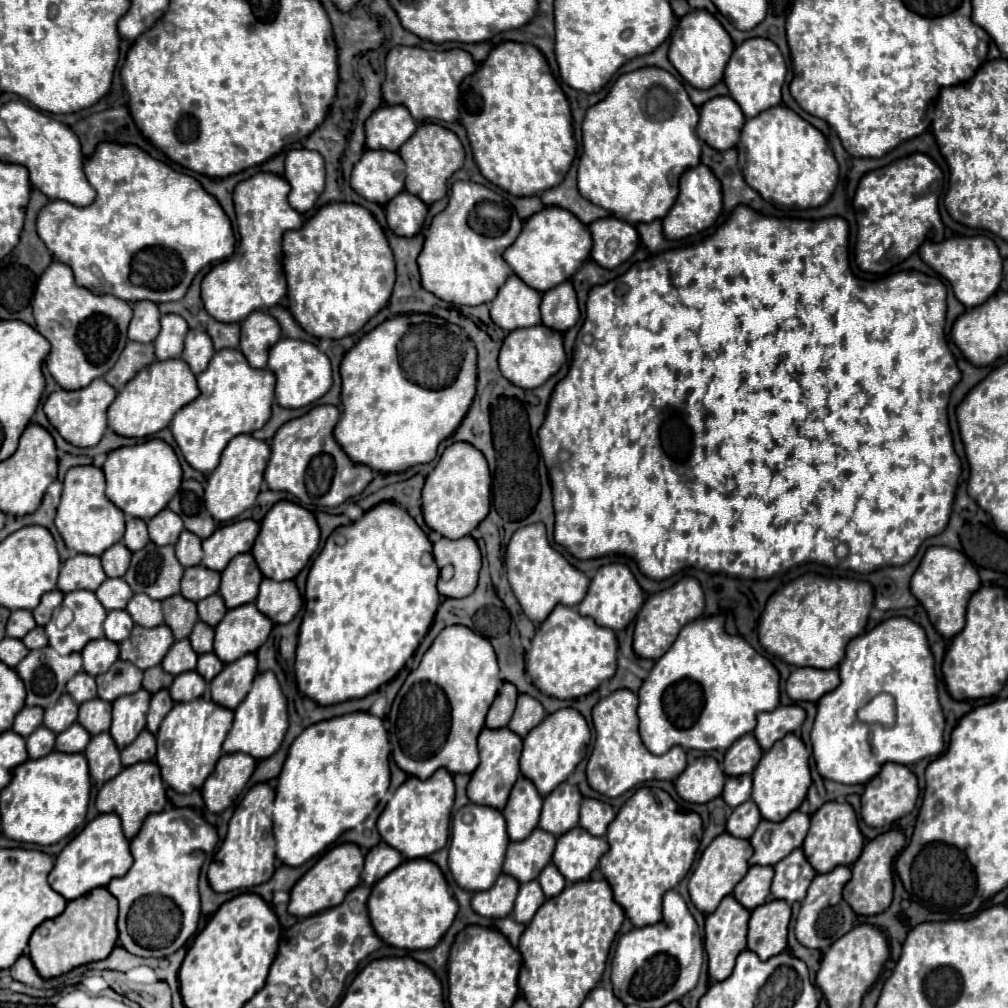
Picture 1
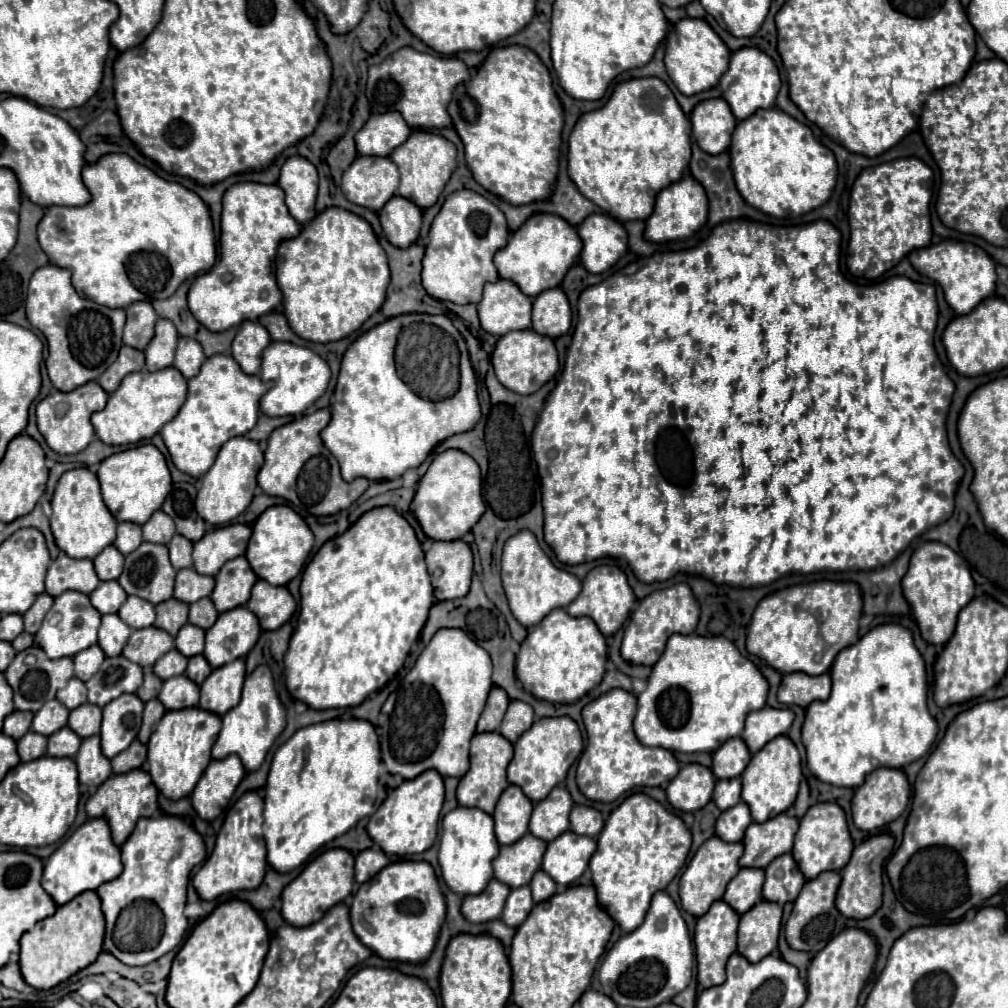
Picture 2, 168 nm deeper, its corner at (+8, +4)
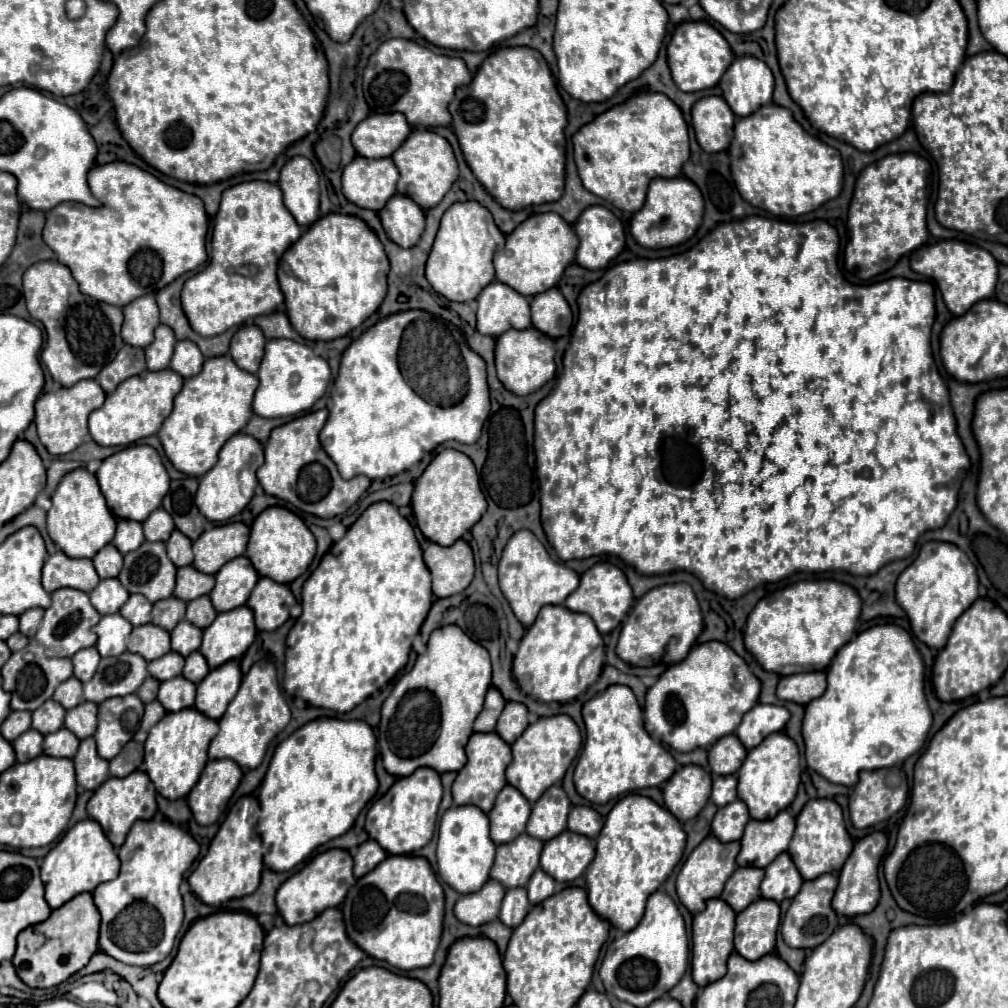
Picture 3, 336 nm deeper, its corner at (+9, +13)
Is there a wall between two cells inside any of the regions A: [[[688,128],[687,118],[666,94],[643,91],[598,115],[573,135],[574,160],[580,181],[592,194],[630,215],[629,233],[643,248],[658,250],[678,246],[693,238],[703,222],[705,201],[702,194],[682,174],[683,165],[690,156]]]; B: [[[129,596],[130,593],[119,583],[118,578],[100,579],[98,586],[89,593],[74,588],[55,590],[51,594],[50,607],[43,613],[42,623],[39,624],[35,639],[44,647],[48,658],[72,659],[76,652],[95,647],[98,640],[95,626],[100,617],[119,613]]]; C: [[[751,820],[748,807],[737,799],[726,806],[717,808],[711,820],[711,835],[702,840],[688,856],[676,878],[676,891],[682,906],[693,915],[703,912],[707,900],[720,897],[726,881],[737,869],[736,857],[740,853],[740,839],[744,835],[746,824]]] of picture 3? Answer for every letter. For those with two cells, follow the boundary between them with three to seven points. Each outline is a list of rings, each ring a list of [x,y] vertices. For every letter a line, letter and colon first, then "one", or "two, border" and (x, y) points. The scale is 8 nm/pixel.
A: two, border (681, 173), (676, 177), (653, 178), (646, 188), (643, 204), (636, 211), (629, 214)
B: two, border (89, 593), (91, 605), (101, 615)
C: two, border (710, 835), (723, 843), (738, 841)

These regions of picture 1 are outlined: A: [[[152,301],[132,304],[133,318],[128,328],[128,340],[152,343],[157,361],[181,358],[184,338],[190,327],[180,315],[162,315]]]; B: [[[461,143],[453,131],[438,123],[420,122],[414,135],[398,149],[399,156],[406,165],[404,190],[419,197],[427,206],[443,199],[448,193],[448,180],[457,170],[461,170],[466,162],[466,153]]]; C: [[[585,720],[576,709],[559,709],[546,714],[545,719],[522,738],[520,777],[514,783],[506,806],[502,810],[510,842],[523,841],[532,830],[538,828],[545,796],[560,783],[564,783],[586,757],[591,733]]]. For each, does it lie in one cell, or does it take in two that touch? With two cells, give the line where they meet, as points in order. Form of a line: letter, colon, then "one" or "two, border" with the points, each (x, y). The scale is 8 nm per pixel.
A: two, border (162, 315), (159, 319), (160, 328), (158, 333), (151, 342)
B: one
C: two, border (520, 774), (522, 773), (544, 797)

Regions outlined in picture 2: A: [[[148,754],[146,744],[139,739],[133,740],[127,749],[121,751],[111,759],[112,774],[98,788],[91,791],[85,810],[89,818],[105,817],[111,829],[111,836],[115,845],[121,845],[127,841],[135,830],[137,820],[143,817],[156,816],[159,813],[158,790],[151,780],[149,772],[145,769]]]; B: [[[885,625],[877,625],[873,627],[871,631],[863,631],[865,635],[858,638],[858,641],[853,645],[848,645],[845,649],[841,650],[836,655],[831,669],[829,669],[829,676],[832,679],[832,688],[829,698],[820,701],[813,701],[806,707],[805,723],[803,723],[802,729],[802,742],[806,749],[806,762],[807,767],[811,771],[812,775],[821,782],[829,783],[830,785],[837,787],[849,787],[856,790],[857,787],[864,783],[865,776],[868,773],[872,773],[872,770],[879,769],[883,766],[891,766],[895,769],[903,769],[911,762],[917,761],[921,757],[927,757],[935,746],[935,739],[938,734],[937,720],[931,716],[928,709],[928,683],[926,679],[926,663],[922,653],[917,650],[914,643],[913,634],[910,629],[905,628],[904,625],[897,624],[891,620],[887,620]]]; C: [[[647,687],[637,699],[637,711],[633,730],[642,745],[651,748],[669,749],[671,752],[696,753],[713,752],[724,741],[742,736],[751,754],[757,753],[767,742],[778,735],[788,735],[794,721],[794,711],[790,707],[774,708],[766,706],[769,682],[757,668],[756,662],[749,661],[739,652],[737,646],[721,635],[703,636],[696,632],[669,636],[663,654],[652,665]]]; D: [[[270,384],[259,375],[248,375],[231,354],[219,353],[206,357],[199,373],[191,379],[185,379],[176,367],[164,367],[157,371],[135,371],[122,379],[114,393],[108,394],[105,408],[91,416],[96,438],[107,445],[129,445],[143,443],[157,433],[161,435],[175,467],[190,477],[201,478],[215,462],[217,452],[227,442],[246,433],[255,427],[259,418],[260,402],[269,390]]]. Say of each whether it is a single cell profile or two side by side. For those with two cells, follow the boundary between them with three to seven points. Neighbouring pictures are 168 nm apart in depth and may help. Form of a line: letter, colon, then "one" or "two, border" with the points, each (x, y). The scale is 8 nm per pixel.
A: two, border (144, 767), (132, 768), (125, 772), (112, 774)
B: one
C: two, border (766, 706), (752, 710), (746, 716), (743, 721), (742, 735)
D: two, border (188, 380), (186, 398), (176, 413), (159, 430), (160, 432)

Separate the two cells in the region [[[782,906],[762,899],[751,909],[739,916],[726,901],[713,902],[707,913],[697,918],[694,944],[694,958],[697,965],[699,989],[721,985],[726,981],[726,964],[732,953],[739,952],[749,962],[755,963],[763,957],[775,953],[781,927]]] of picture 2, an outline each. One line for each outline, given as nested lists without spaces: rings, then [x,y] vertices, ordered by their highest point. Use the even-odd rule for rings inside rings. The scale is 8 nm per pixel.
[[[718,899],[713,902],[707,913],[697,918],[694,944],[694,958],[697,965],[699,989],[721,985],[726,981],[726,964],[732,953],[738,948],[738,923],[740,916],[726,901]]]
[[[762,899],[740,916],[737,952],[755,963],[775,953],[781,927],[782,906]]]

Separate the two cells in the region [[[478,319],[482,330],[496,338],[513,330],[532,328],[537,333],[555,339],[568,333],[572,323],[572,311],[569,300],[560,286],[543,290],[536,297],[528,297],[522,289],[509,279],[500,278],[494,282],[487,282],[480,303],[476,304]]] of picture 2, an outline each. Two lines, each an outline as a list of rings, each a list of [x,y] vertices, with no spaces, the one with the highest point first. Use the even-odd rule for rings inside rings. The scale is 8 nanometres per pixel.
[[[500,278],[494,282],[487,282],[476,308],[482,330],[496,338],[509,331],[532,328],[532,297],[528,297],[514,281],[509,279]]]
[[[560,286],[543,290],[532,298],[532,329],[551,339],[568,333],[571,314],[569,300]]]

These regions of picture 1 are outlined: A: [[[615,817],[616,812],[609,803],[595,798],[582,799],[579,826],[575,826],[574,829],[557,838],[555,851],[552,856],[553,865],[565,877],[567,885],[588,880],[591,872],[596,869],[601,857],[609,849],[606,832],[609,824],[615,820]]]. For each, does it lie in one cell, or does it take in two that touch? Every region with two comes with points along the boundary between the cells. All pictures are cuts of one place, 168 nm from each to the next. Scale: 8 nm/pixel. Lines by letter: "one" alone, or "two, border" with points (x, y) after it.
A: two, border (579, 826), (582, 826), (592, 834), (605, 836)

